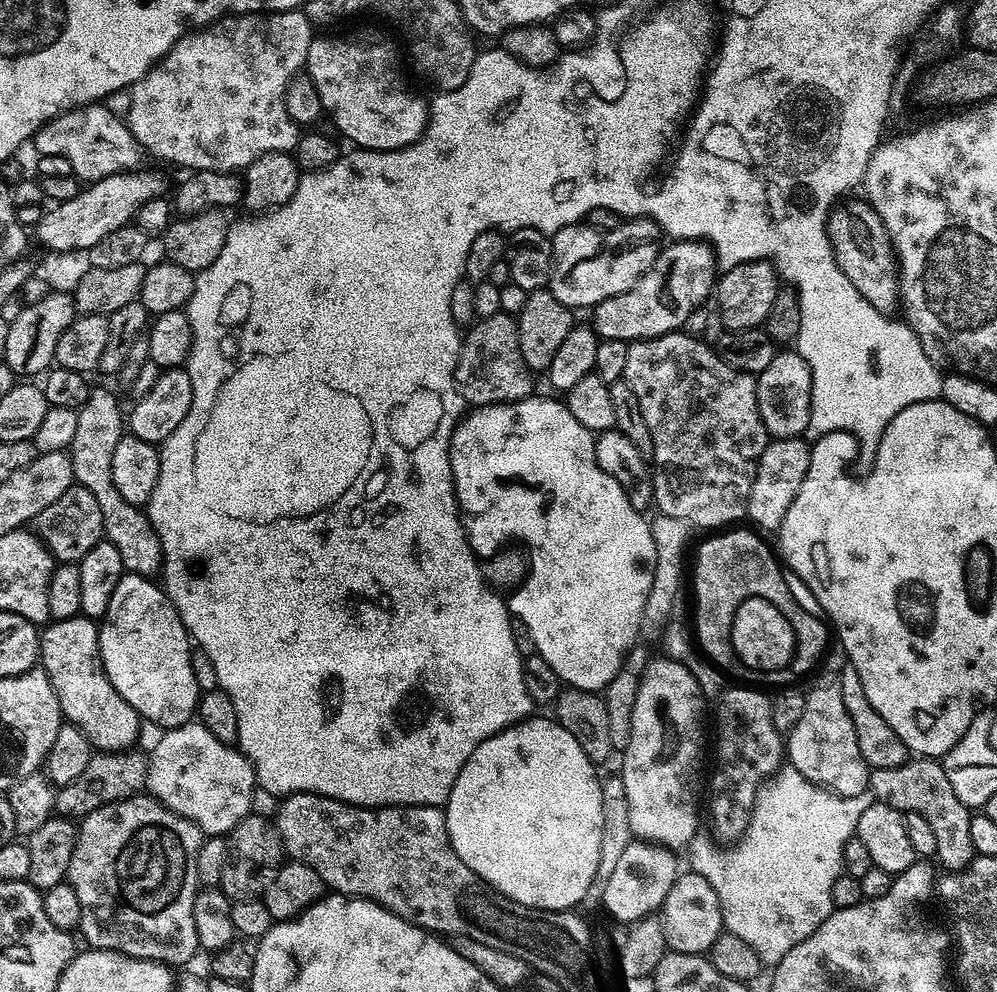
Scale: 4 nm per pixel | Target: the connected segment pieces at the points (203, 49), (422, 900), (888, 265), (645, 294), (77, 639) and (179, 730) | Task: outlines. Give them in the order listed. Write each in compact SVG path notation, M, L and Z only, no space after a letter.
M303 11L291 12L246 12L243 14L229 14L207 28L198 30L182 37L171 51L164 56L159 65L143 76L138 83L132 85L130 95L132 101L128 104L126 123L132 129L134 138L144 149L145 153L157 156L160 160L169 160L172 164L181 164L187 170L197 172L236 172L253 164L260 156L271 152L291 153L297 145L298 125L291 120L286 108L286 94L289 84L308 63L310 42L314 39L314 25L309 22Z
M293 792L279 801L274 823L284 843L285 853L293 861L310 866L333 893L361 900L374 900L396 916L444 938L465 936L495 950L513 952L530 959L530 924L524 922L521 909L505 893L487 884L476 869L466 866L452 845L452 833L446 826L440 806L385 806L363 808L313 792Z
M867 202L861 204L844 204L828 217L829 240L833 246L833 254L842 273L846 274L854 290L874 306L874 310L885 314L901 307L900 265L896 252L892 248L892 239L878 214Z
M676 240L669 243L670 246L661 247L656 261L642 279L630 290L618 294L614 298L606 298L601 304L591 309L590 327L600 340L623 340L631 342L641 338L653 336L664 336L667 332L674 332L685 327L684 323L692 316L692 311L711 297L714 292L714 285L718 279L716 255L712 248L704 242L696 240Z
M83 614L52 620L40 632L40 659L56 697L63 719L88 736L93 749L100 752L123 752L131 749L140 736L142 721L110 682L100 657L100 629L95 619Z
M189 722L181 727L167 729L152 754L148 758L148 776L145 789L147 793L175 813L200 825L200 830L209 837L227 835L238 822L251 815L253 811L254 790L257 791L255 767L242 751L226 744L204 724Z

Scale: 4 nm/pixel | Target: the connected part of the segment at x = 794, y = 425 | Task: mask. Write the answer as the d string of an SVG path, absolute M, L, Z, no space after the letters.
M777 351L770 366L766 366L766 370L762 370L756 376L756 397L758 414L769 437L777 440L794 439L807 433L812 413L812 371L810 366L806 366L799 352Z

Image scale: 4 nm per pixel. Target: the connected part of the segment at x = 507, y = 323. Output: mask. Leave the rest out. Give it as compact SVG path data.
M500 311L493 317L477 319L475 323L476 325L463 337L460 345L460 358L456 363L456 388L460 391L465 405L511 404L514 400L525 400L526 397L533 395L532 379L534 376L522 358L517 317L508 316Z

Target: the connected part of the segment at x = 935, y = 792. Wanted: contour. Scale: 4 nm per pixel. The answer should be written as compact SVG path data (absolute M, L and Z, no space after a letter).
M909 758L900 766L890 769L871 769L868 788L881 804L896 804L896 788L900 788L900 800L905 813L913 812L928 823L932 836L936 839L936 856L945 864L945 869L959 870L974 859L970 840L971 815L968 807L954 794L950 778L946 778L943 763L936 758Z

